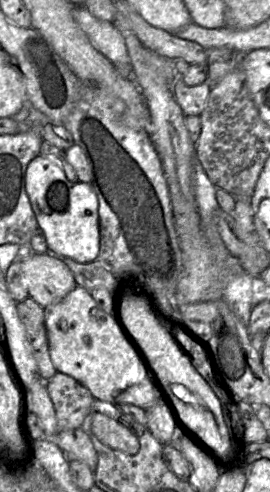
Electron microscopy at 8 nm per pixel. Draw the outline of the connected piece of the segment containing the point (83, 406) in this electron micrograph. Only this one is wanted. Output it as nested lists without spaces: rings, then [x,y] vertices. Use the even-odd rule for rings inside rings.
[[[60,372],[46,382],[46,388],[54,406],[57,432],[80,428],[96,400],[90,391]]]

